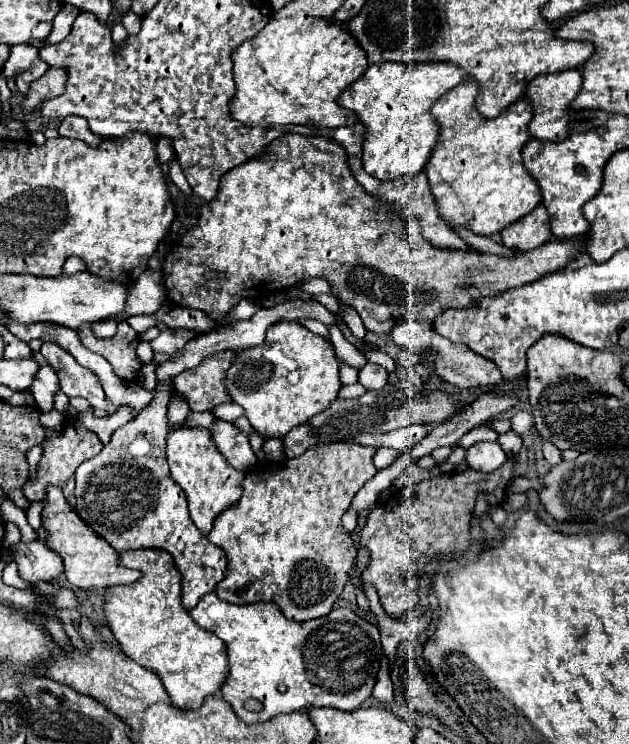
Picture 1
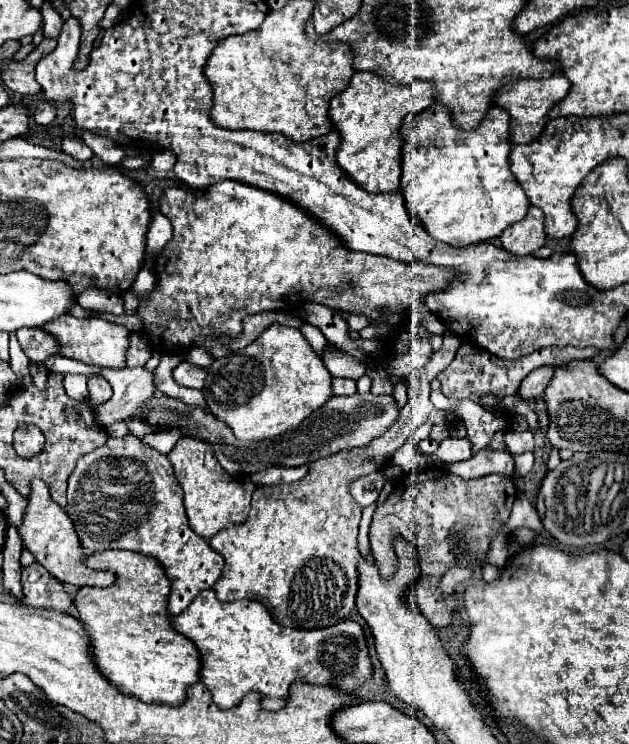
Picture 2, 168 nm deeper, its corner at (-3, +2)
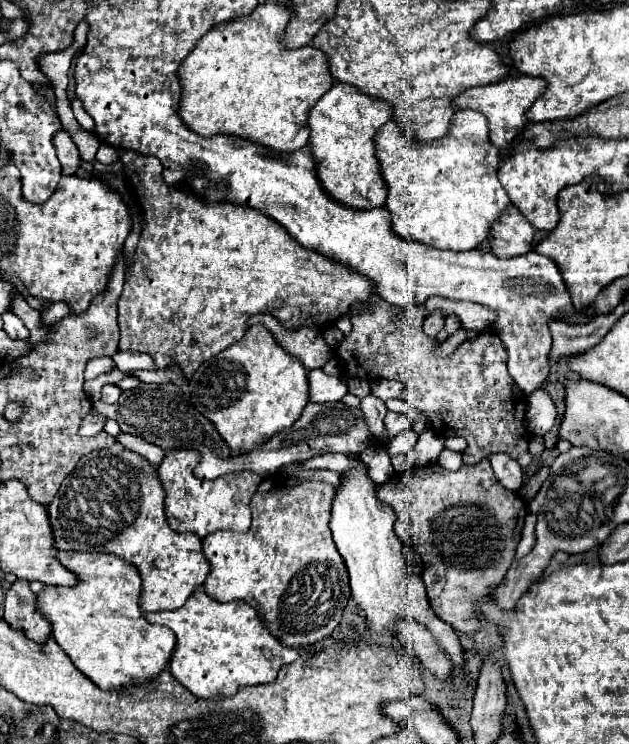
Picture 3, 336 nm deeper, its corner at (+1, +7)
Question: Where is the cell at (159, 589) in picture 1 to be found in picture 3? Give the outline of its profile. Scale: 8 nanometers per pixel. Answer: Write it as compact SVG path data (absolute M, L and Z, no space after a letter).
M56 551L56 559L60 559L60 563L78 577L78 583L74 587L44 587L40 593L36 593L36 609L50 621L54 641L72 659L76 669L80 669L104 691L128 683L146 683L164 671L166 657L170 657L170 649L174 649L174 633L170 633L166 627L144 621L142 611L138 609L138 591L142 587L138 569L110 553Z

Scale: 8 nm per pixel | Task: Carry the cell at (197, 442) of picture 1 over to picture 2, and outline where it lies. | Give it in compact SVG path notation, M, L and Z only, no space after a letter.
M180 438L174 446L174 450L168 452L168 458L174 466L176 480L184 488L184 506L190 520L190 528L210 540L220 528L228 524L238 524L246 520L246 514L250 512L250 496L254 492L254 483L250 476L236 476L226 472L222 466L218 466L218 460L214 458L214 448L200 440L200 438Z

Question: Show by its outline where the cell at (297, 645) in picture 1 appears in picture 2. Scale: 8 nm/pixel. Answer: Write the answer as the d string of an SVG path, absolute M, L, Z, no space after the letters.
M202 590L182 614L172 616L172 626L198 646L204 662L200 672L202 682L210 688L214 702L224 710L238 706L248 692L262 694L262 708L280 710L290 698L290 686L294 680L302 680L314 686L332 686L342 690L344 694L354 694L374 672L368 644L364 638L364 628L350 618L344 618L328 628L298 630L278 624L262 602L236 600L226 604L216 598L214 590Z

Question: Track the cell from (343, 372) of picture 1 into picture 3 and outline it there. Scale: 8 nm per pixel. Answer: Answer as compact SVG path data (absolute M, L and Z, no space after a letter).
M310 369L310 401L312 403L326 403L326 401L340 401L346 393L346 381L336 375L326 375L322 369Z

